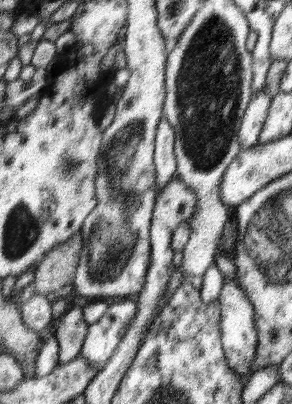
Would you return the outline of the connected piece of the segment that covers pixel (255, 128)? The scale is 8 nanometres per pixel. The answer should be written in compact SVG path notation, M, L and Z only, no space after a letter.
M265 87L250 99L238 131L239 145L242 150L258 143L271 103L272 99Z

